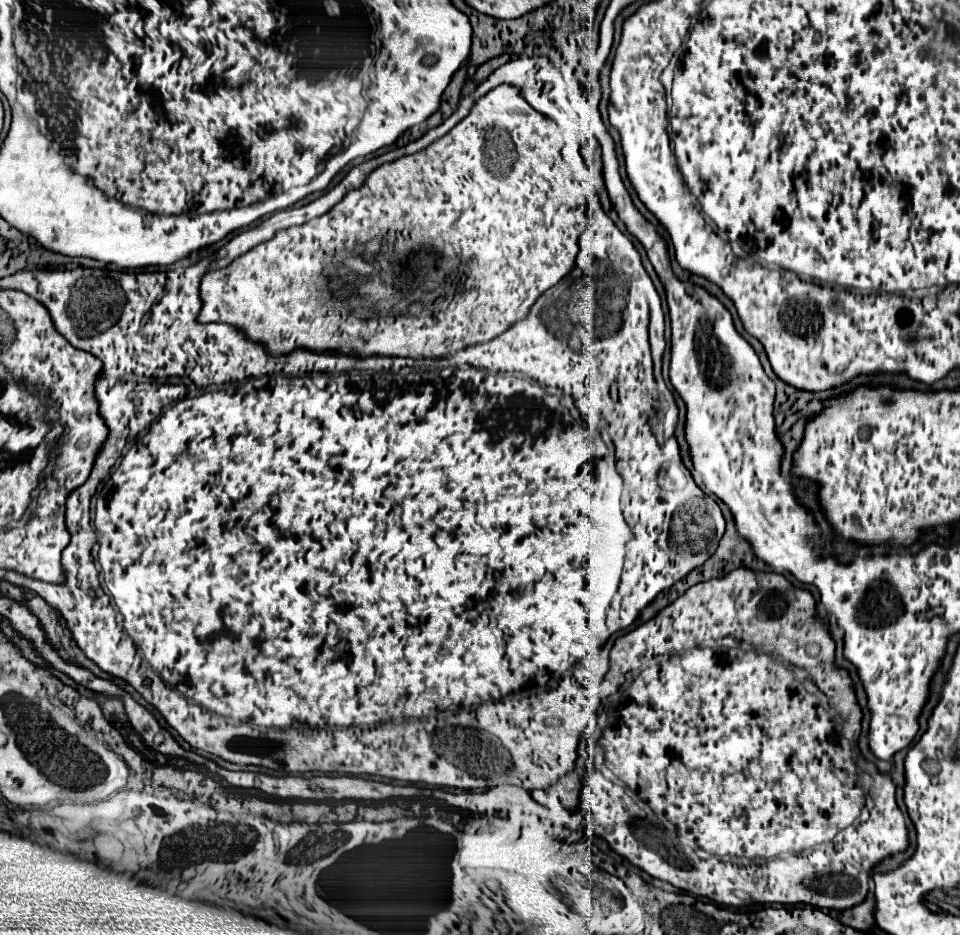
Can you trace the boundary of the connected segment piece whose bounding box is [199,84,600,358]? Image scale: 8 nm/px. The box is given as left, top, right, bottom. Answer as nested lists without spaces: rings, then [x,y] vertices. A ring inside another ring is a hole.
[[[497,86],[491,92],[487,92],[483,98],[479,98],[469,116],[465,116],[457,126],[453,126],[443,138],[439,138],[437,142],[433,142],[433,146],[427,146],[425,150],[411,154],[411,156],[403,156],[395,162],[387,162],[381,164],[377,170],[373,170],[369,174],[369,178],[365,180],[365,184],[355,190],[349,192],[349,196],[345,196],[339,204],[335,204],[331,208],[329,214],[323,214],[315,220],[311,220],[309,224],[303,226],[293,226],[287,230],[277,232],[277,236],[273,236],[273,240],[267,240],[259,246],[255,246],[253,250],[249,250],[247,254],[235,258],[227,268],[215,270],[215,272],[207,272],[203,276],[201,282],[201,300],[203,300],[203,308],[199,314],[201,322],[227,322],[233,324],[241,330],[245,330],[245,334],[261,344],[265,344],[269,348],[269,352],[273,356],[279,354],[287,354],[295,348],[309,348],[315,352],[325,352],[325,350],[341,350],[341,352],[357,352],[363,356],[369,354],[385,354],[385,356],[407,356],[407,358],[441,358],[441,356],[451,356],[453,352],[465,348],[465,346],[473,346],[479,342],[487,342],[495,336],[499,336],[501,332],[505,332],[513,322],[521,320],[531,304],[537,300],[537,296],[541,296],[547,288],[555,286],[567,272],[571,272],[573,264],[575,264],[575,256],[579,252],[579,236],[587,226],[587,216],[585,210],[588,208],[591,200],[599,200],[598,194],[594,191],[588,179],[589,170],[580,168],[579,164],[567,164],[567,160],[561,155],[561,150],[565,145],[565,134],[557,128],[557,124],[549,118],[545,118],[543,114],[535,112],[533,108],[529,108],[529,104],[521,98],[521,94],[517,92],[517,88],[513,86]],[[569,180],[574,180],[573,184],[580,185],[582,188],[569,188]],[[367,242],[377,242],[377,258],[379,260],[387,260],[389,264],[393,264],[395,268],[401,268],[402,272],[396,269],[394,271],[395,284],[399,284],[397,289],[393,287],[393,281],[389,276],[393,276],[391,272],[375,272],[375,276],[369,276],[365,280],[365,284],[359,284],[355,290],[359,294],[369,294],[371,302],[373,302],[373,310],[375,312],[389,312],[393,306],[405,297],[405,308],[397,308],[391,314],[375,314],[369,312],[369,308],[361,308],[361,304],[357,304],[357,300],[353,300],[353,304],[349,304],[349,308],[345,308],[345,304],[341,304],[341,296],[337,296],[337,288],[341,288],[341,284],[349,284],[349,278],[353,278],[351,268],[347,266],[347,258],[353,256],[361,256],[365,258],[367,250],[361,250],[361,246],[365,246]],[[411,272],[413,280],[405,282],[402,275]],[[449,288],[455,288],[455,294],[445,292]]]

